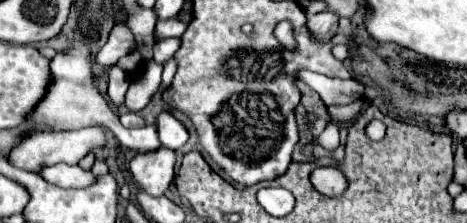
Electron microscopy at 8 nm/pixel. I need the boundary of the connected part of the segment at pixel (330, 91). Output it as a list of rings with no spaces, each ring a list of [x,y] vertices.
[[[308,70],[298,72],[298,78],[306,82],[312,90],[316,90],[326,106],[342,106],[350,104],[364,94],[364,86],[358,80],[336,80],[322,74],[314,74]]]

